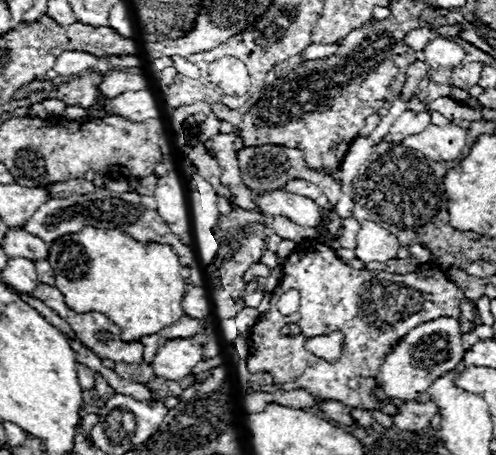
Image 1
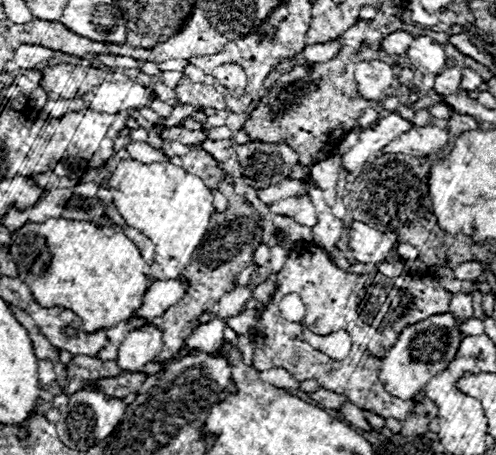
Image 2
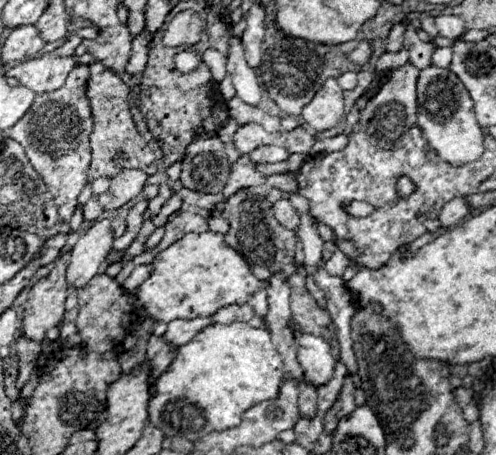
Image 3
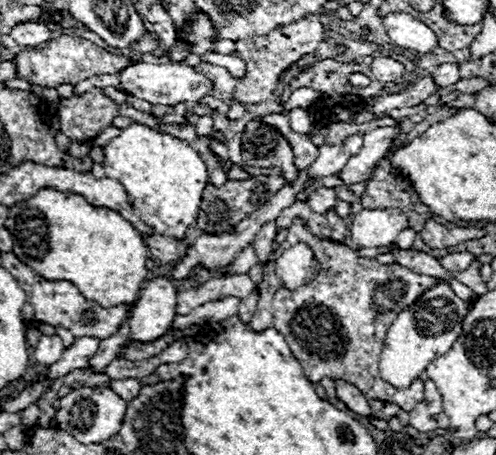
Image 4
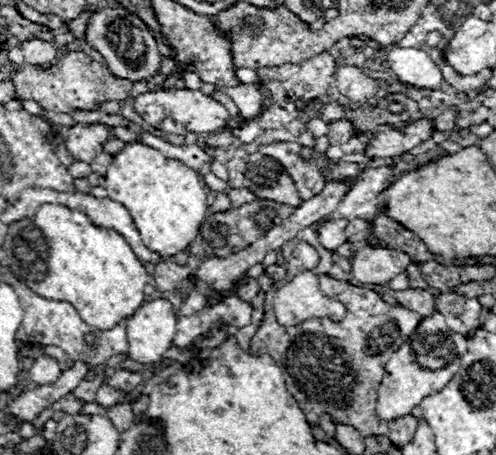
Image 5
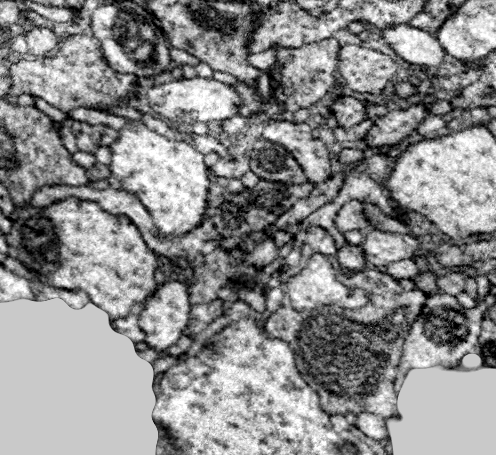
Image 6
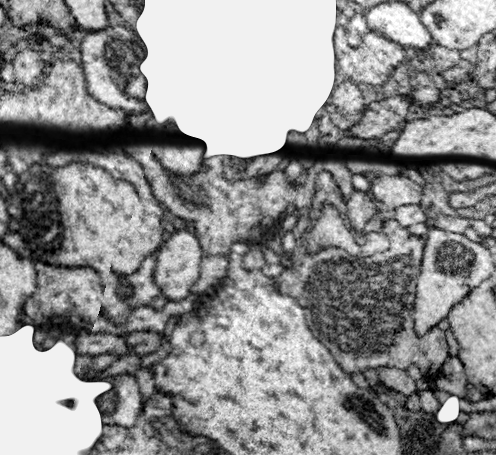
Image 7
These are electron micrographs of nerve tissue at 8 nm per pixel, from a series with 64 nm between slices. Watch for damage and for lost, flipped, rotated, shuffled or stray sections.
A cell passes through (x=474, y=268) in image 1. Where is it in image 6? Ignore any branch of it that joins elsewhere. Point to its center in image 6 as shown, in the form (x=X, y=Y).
(x=457, y=282)

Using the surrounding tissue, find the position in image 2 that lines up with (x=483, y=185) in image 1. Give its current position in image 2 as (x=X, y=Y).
(x=472, y=186)

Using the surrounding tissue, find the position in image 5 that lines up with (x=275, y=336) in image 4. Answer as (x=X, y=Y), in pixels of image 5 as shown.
(x=272, y=368)

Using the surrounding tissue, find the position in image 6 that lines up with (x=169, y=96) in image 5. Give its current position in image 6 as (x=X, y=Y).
(x=176, y=85)

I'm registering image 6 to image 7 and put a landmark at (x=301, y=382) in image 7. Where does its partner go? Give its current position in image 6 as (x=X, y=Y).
(x=285, y=424)

